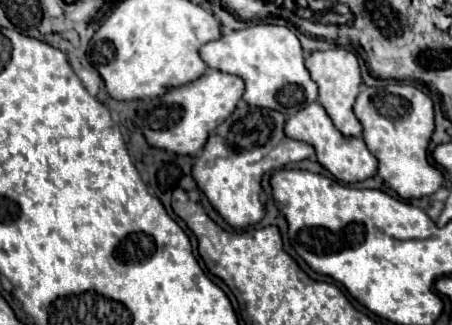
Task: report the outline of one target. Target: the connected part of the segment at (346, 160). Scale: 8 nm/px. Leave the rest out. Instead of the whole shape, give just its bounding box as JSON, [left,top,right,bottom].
[284,101,378,183]

